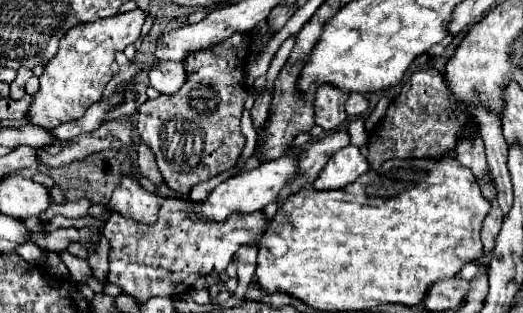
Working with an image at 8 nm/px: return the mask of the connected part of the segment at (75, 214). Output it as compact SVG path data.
M80 199L80 201L66 201L66 203L56 203L52 201L52 205L38 215L38 219L42 223L48 223L54 217L54 215L64 215L64 217L70 217L70 219L78 219L78 217L84 217L90 209L90 201L88 199Z

